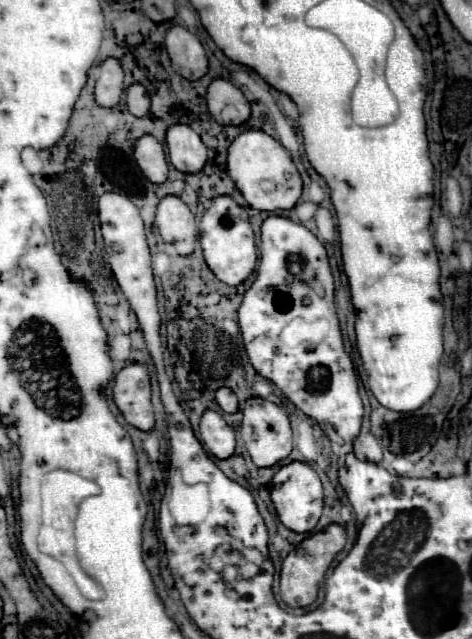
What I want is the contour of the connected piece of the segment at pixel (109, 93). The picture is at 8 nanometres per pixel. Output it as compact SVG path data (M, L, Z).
M106 58L100 64L100 76L96 80L96 104L102 108L112 108L118 104L124 90L124 72L118 60Z

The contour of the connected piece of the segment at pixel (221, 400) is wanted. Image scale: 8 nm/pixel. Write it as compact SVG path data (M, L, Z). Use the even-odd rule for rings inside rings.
M220 388L216 392L216 402L224 412L236 412L238 410L238 398L230 388Z

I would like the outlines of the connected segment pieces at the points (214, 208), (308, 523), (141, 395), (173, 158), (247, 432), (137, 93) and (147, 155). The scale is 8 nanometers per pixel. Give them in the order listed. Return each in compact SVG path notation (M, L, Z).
M216 196L210 208L200 220L200 246L204 250L204 260L214 276L230 286L244 282L256 266L256 240L250 226L250 216L246 208L238 206L230 196Z
M290 462L282 466L272 480L272 502L278 512L280 522L292 532L310 532L318 524L324 508L322 498L322 482L318 474L306 462Z
M128 364L116 374L114 402L130 426L144 432L154 428L150 376L142 364Z
M174 124L166 132L166 146L170 162L176 170L186 174L196 174L206 162L206 146L200 136L184 124Z
M252 396L252 398L246 400L242 414L244 414L244 418L242 418L242 424L240 424L240 434L242 434L242 440L246 444L246 450L252 458L252 462L258 468L268 468L268 466L274 466L280 460L288 458L288 454L292 452L290 420L274 402Z
M132 84L128 88L126 106L128 106L128 112L134 114L134 116L146 116L148 114L148 110L150 110L150 98L148 98L146 88L142 84Z
M142 136L142 138L136 142L134 158L136 158L142 174L144 174L152 184L162 184L162 182L166 182L168 164L166 164L164 148L162 148L162 144L160 144L154 136Z

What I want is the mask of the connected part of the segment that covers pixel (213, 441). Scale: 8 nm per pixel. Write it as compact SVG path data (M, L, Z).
M206 410L200 420L200 436L206 450L218 460L226 460L234 456L234 430L222 420L222 416L214 410Z

